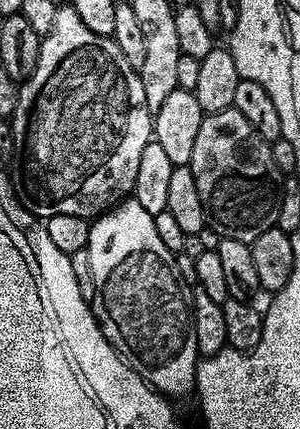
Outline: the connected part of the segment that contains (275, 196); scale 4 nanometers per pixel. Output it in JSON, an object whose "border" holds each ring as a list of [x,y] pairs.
{"border":[[[234,106],[203,114],[188,166],[196,181],[209,230],[214,230],[215,236],[252,244],[264,229],[278,226],[284,172],[276,165],[273,146],[262,139],[252,125],[248,125],[248,120]]]}

